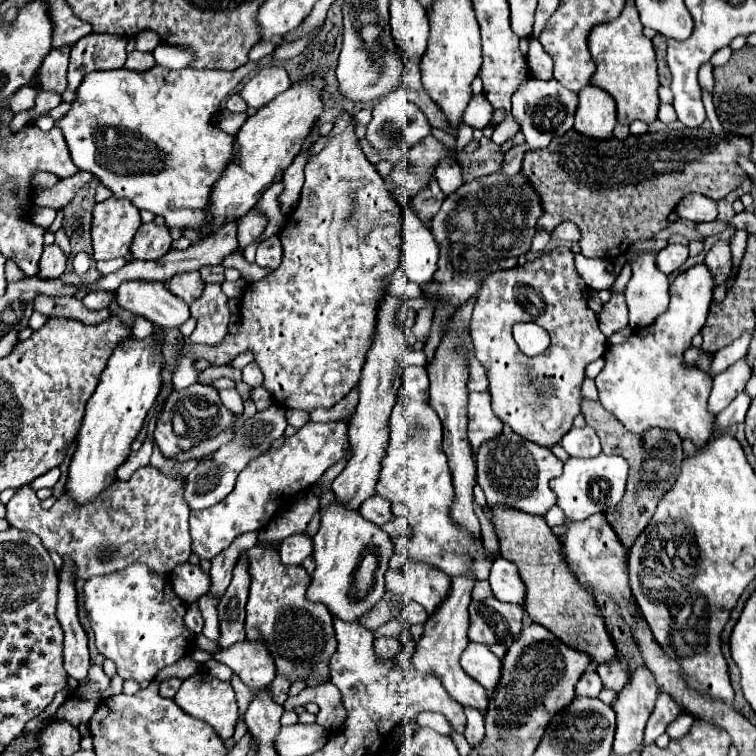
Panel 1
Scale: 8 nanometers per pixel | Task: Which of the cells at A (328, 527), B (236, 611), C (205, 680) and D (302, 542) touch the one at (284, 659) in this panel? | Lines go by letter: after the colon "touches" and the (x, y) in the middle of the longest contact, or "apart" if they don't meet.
A: touches (316, 602)
B: touches (248, 592)
C: apart
D: touches (283, 562)

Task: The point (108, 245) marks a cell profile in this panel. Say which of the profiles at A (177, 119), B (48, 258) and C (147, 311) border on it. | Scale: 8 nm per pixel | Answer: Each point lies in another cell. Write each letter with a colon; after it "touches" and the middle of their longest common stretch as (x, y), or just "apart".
A: touches (127, 199)
B: apart
C: apart

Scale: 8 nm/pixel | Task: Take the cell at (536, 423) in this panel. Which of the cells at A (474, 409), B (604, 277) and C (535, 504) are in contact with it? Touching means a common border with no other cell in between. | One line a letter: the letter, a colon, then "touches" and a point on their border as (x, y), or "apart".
A: touches (493, 410)
B: touches (580, 275)
C: touches (525, 438)

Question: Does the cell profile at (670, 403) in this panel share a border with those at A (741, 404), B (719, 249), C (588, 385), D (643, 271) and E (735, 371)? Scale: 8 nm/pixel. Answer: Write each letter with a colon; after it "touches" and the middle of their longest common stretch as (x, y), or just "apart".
A: touches (713, 424)
B: touches (709, 273)
C: touches (597, 389)
D: touches (660, 313)
E: touches (708, 398)

